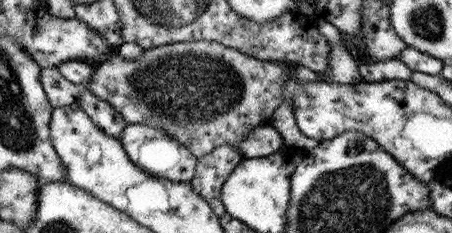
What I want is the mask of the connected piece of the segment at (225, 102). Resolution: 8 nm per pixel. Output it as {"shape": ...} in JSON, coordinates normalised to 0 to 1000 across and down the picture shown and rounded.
{"shape":[[[434,172],[363,189],[358,197],[347,197],[345,206],[325,210],[323,219],[314,215],[314,236],[310,236],[305,253],[292,253],[292,262],[279,262],[270,253],[270,245],[252,236],[239,258],[239,266],[230,266],[230,275],[217,270],[212,296],[206,300],[197,348],[173,369],[177,382],[197,386],[208,412],[215,412],[221,429],[228,429],[252,472],[261,476],[261,489],[270,498],[274,524],[281,524],[283,532],[316,532],[354,554],[363,575],[369,575],[374,588],[392,601],[398,618],[416,631],[416,644],[420,644],[420,652],[438,682],[456,657],[469,652],[469,644],[482,644],[491,622],[513,631],[515,648],[522,648],[529,661],[529,678],[535,682],[540,678],[540,661],[529,652],[529,609],[562,545],[595,541],[602,476],[624,442],[622,395],[626,391],[626,352],[637,330],[642,330],[642,318],[611,275],[606,279],[593,262],[562,253],[551,236],[540,236],[520,210],[502,206],[480,180]]]}

